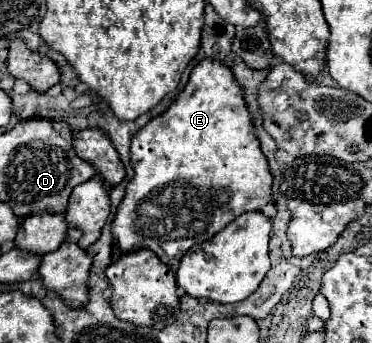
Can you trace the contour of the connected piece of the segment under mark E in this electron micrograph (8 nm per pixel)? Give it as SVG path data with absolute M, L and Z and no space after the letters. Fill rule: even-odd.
M203 59L191 71L189 83L185 91L177 95L175 103L163 115L151 119L141 131L137 131L131 143L131 165L135 177L129 181L127 193L111 223L113 239L123 253L149 249L167 265L179 261L191 247L209 241L241 213L259 211L271 199L273 177L269 173L267 159L261 153L241 87L233 79L231 71L215 59ZM165 189L173 189L169 205L161 201Z

